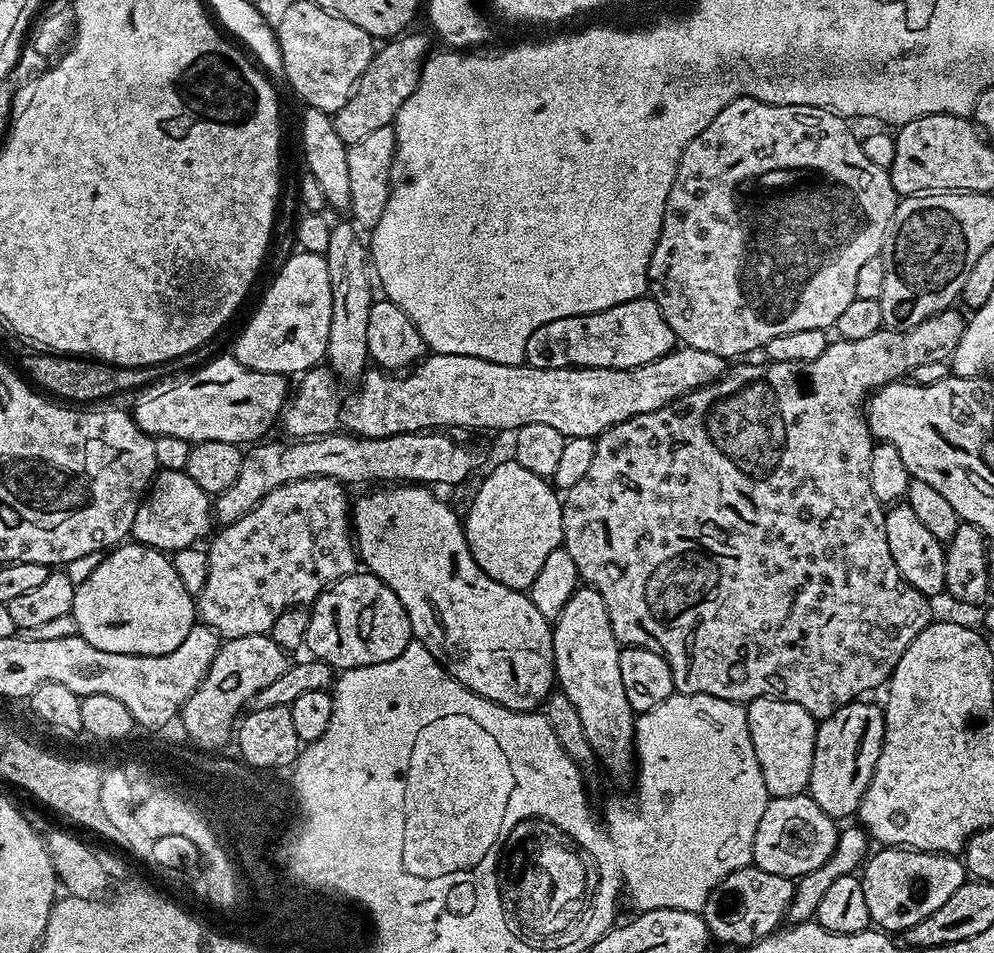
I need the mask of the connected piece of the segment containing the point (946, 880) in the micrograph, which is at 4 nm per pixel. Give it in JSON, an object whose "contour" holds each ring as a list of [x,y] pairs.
{"contour":[[[881,847],[867,857],[862,868],[862,890],[866,894],[866,906],[870,909],[872,924],[889,934],[902,934],[910,926],[930,918],[938,906],[946,906],[950,894],[966,882],[966,868],[955,855],[939,852],[917,852],[910,848]]]}

